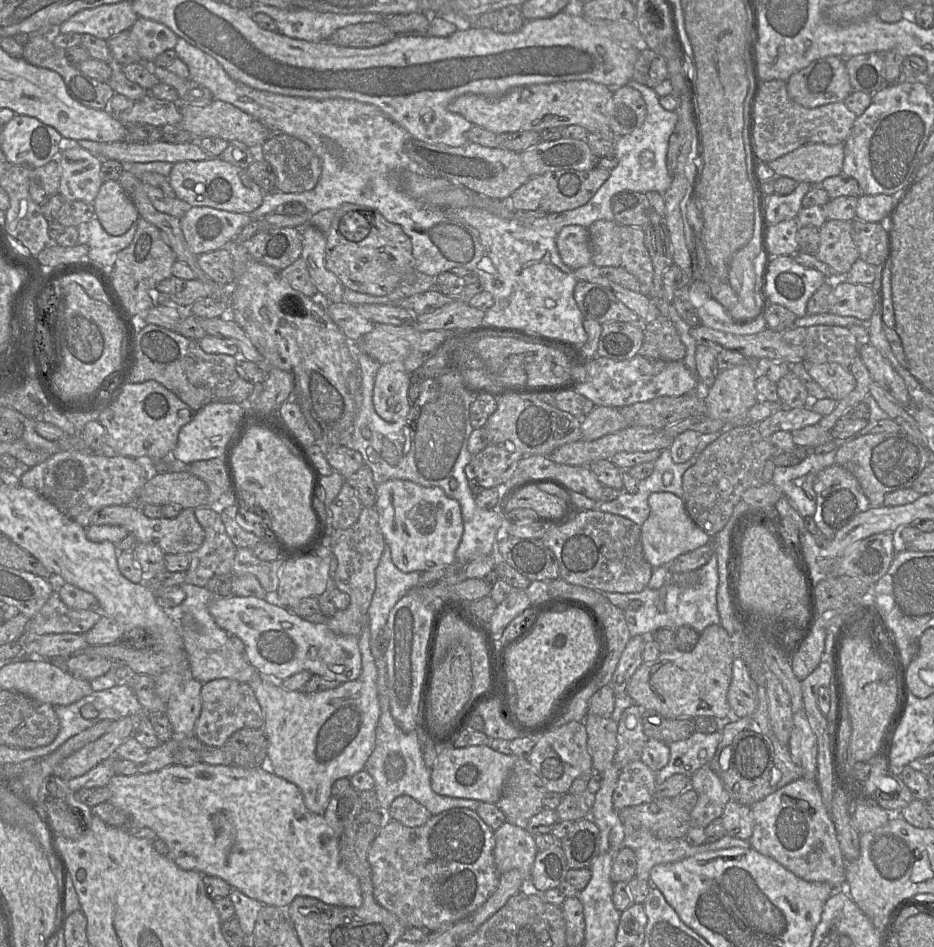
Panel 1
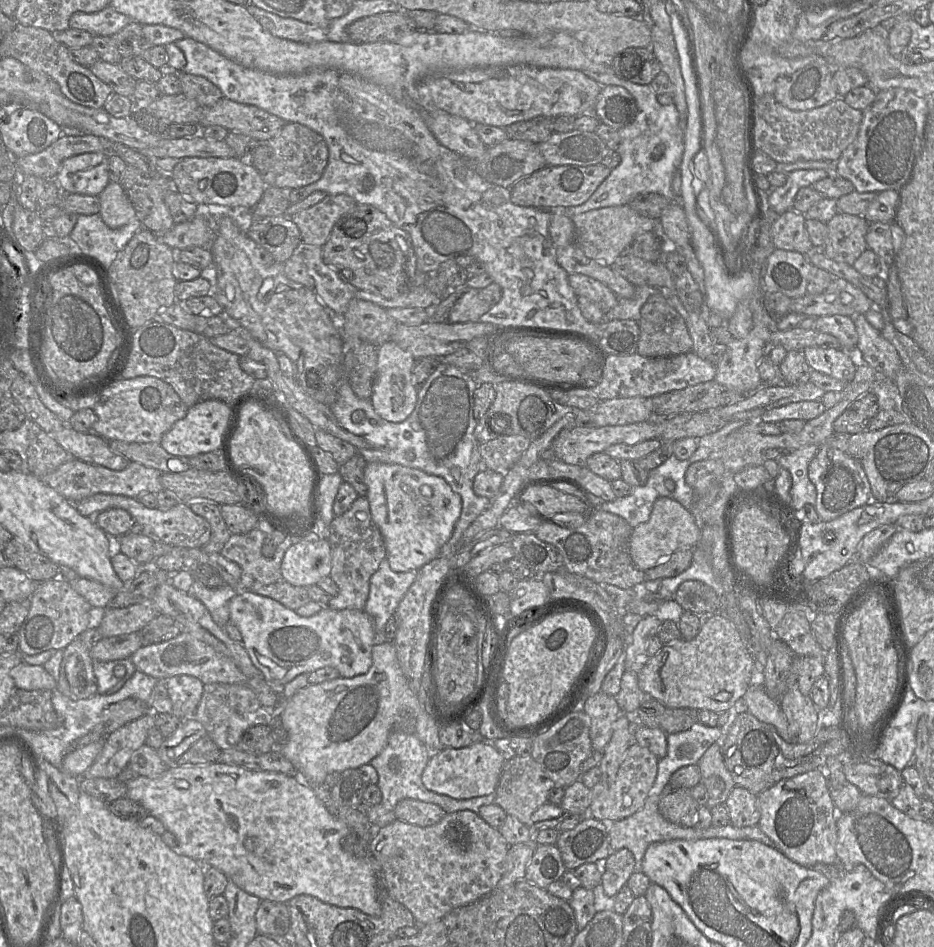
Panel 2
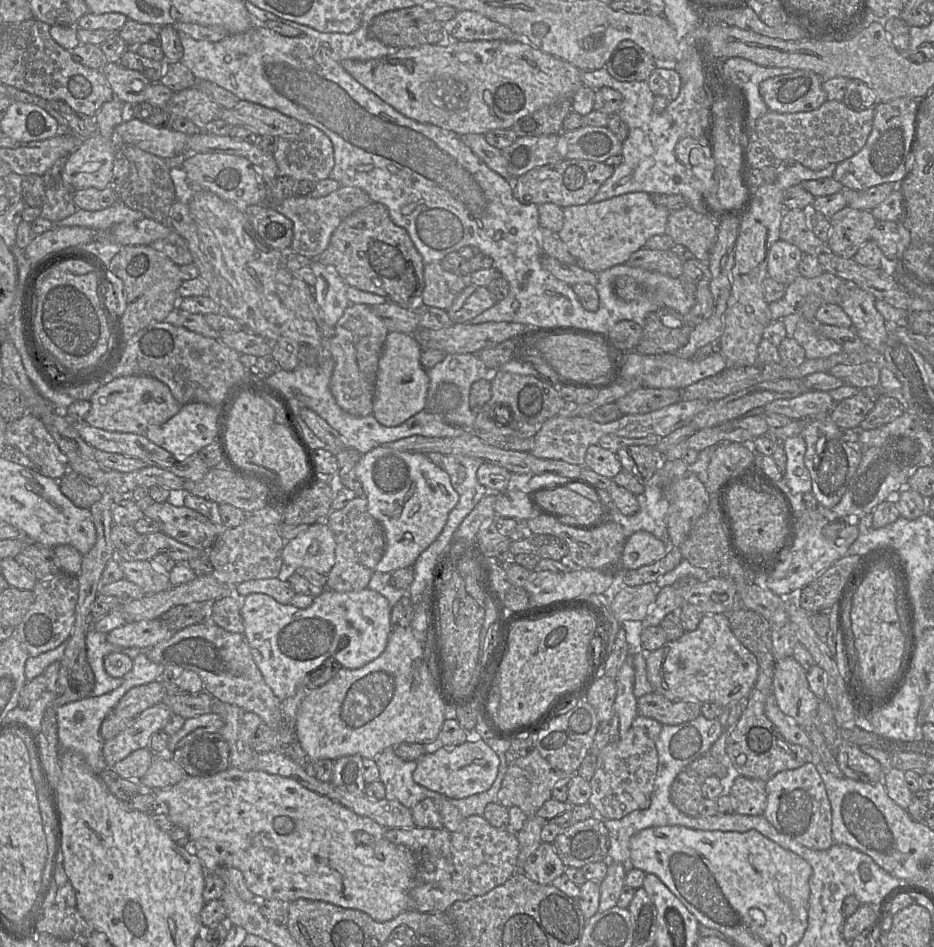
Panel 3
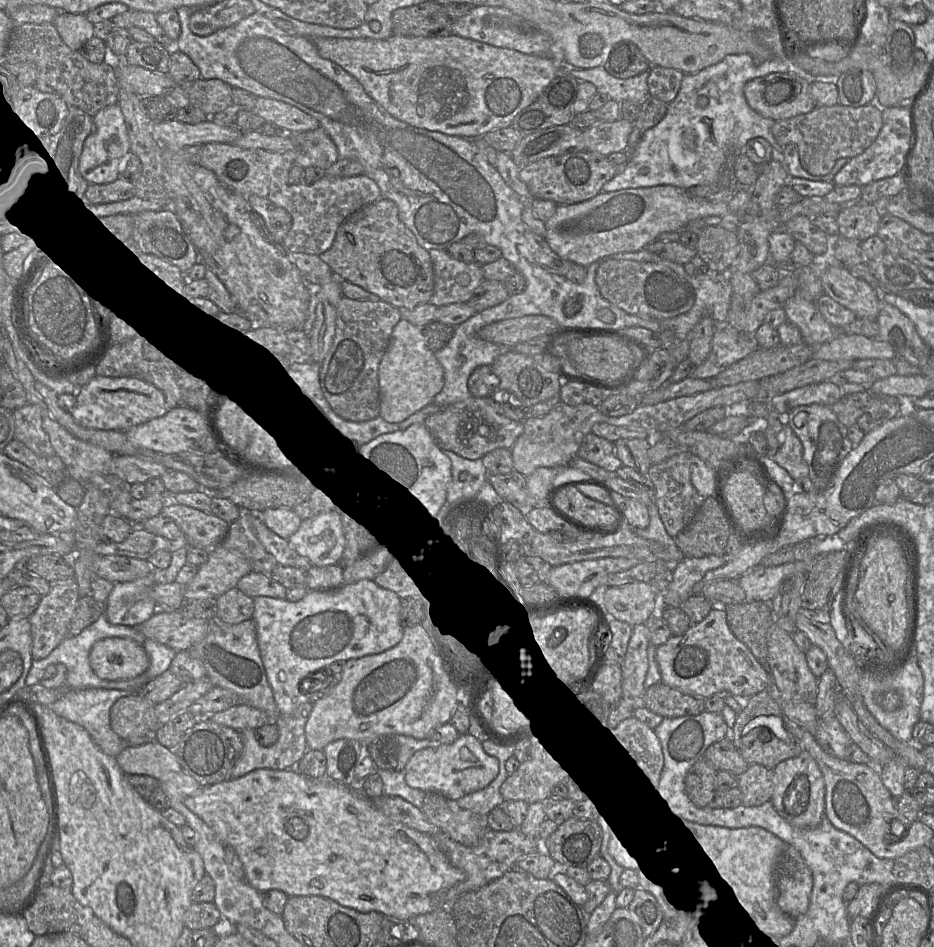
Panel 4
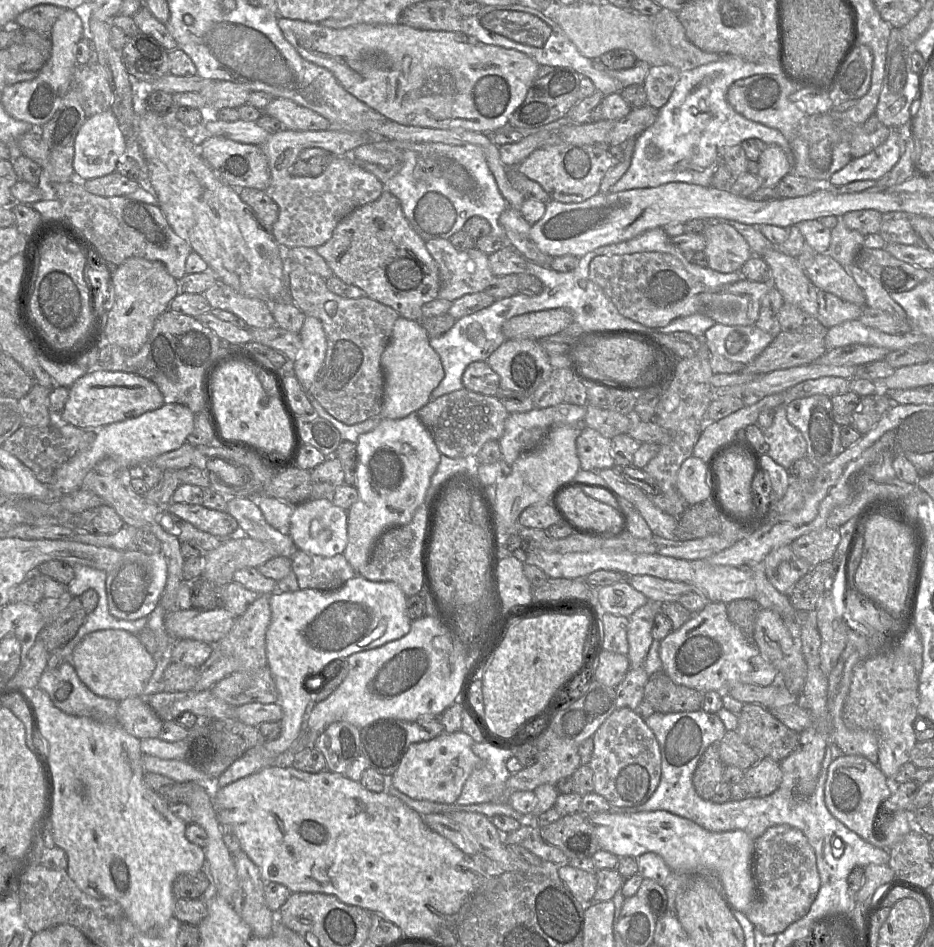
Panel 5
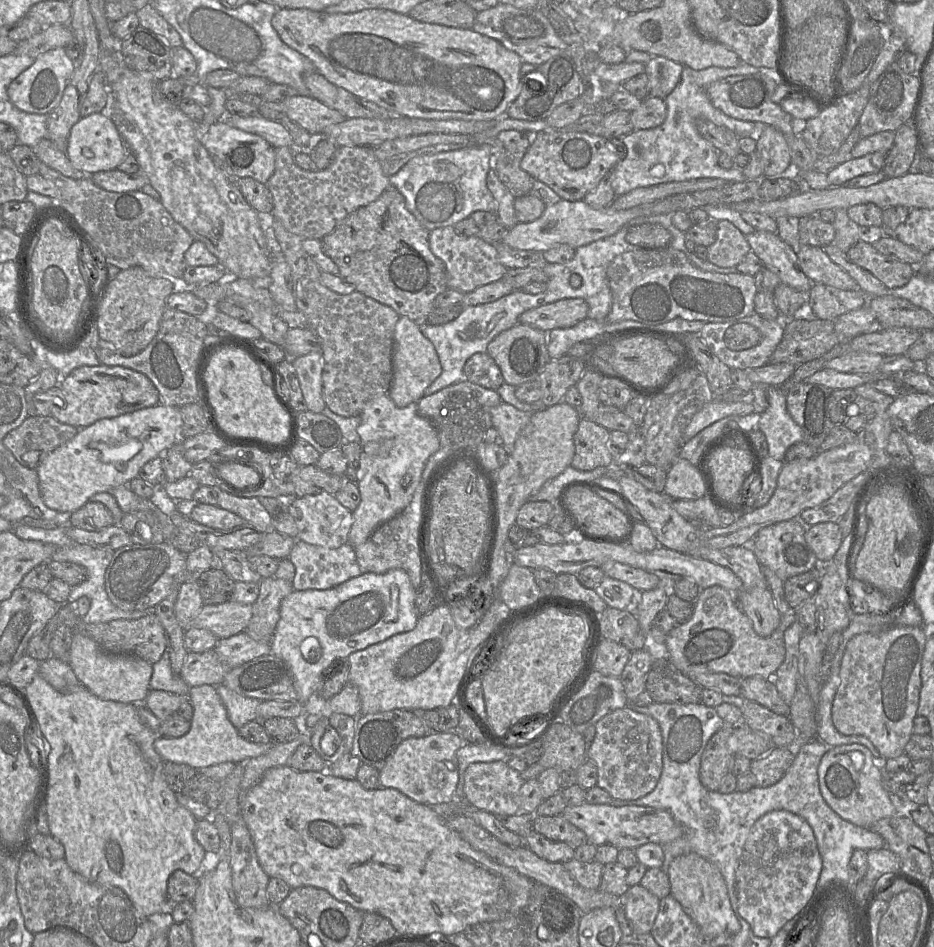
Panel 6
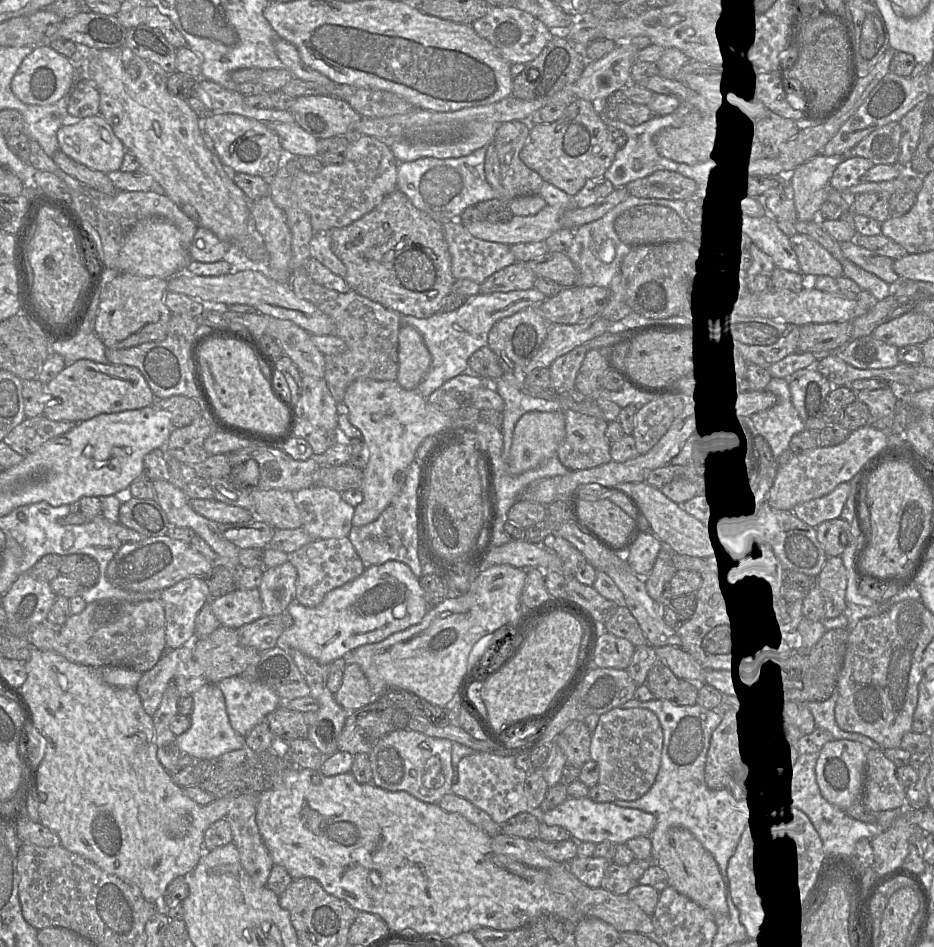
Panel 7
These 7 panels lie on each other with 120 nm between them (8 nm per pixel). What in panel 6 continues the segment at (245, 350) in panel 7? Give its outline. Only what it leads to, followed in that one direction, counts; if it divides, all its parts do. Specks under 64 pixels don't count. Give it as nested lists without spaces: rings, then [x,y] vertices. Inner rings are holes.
[[[224,347],[216,351],[208,362],[204,379],[217,422],[225,434],[257,438],[273,445],[284,445],[289,440],[288,414],[264,383],[260,365],[243,350]]]

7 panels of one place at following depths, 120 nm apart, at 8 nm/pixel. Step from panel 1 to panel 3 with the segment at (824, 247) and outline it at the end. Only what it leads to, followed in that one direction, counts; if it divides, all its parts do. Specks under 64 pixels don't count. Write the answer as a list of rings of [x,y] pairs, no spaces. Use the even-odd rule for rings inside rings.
[[[846,206],[830,218],[830,235],[827,242],[829,250],[843,258],[854,258],[857,251],[871,238],[871,231],[877,220],[871,211]]]

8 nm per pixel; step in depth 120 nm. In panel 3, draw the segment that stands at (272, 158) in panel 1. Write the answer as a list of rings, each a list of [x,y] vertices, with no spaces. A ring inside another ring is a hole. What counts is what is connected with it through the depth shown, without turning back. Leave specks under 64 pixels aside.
[[[303,125],[300,133],[277,138],[274,159],[278,168],[278,177],[291,177],[297,181],[319,182],[329,178],[334,166],[333,146],[330,139],[318,128]]]

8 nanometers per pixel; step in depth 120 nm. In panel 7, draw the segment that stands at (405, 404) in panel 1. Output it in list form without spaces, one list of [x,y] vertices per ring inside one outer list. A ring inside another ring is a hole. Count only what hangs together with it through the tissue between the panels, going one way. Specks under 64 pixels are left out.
[[[401,325],[399,329],[398,365],[397,382],[407,390],[416,389],[430,369],[431,354],[412,325]]]

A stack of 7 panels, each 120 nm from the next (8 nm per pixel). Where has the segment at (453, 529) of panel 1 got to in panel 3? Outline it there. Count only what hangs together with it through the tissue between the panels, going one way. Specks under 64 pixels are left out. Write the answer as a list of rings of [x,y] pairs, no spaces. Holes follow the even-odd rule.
[[[378,446],[361,456],[356,465],[356,476],[362,483],[368,512],[382,526],[386,539],[386,549],[375,572],[392,573],[401,568],[412,567],[421,553],[441,534],[449,513],[459,502],[459,494],[452,487],[449,475],[434,464],[427,454]]]

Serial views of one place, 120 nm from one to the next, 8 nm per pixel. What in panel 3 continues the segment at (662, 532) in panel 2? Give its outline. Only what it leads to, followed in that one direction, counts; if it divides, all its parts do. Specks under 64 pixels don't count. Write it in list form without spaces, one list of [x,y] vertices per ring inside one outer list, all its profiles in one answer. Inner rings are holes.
[[[638,531],[627,538],[621,556],[622,571],[636,570],[664,558],[671,546],[647,531]]]

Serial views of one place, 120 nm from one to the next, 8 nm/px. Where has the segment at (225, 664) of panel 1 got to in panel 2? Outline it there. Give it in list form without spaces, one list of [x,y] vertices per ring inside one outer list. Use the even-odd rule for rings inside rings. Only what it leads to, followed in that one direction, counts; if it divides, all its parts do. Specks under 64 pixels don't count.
[[[196,580],[187,593],[203,603],[218,625],[224,627],[230,621],[229,604],[238,594],[235,588],[226,584],[218,588],[209,588]]]

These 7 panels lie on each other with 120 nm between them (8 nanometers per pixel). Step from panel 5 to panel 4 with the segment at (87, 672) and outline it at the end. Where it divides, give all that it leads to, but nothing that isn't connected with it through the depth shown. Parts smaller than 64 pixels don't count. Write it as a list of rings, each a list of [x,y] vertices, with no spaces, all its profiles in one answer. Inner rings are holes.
[[[105,638],[97,641],[89,654],[95,674],[104,680],[129,680],[143,674],[150,665],[144,647],[127,638]]]

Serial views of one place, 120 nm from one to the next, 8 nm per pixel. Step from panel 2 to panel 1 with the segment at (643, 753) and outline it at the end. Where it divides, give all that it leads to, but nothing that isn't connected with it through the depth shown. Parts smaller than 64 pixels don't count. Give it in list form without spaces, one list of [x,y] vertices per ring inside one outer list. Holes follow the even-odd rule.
[[[642,760],[627,764],[620,771],[612,802],[616,810],[647,803],[654,798],[656,772]]]

